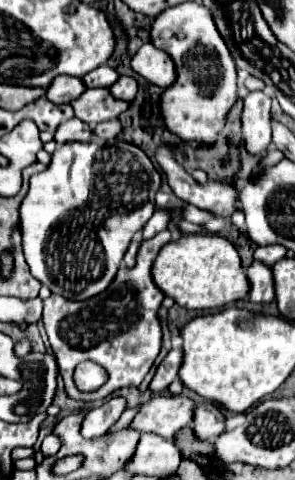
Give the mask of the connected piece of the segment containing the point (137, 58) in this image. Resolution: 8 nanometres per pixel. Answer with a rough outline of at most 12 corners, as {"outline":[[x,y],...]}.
{"outline":[[144,44],[132,56],[136,74],[160,88],[174,82],[174,62]]}

